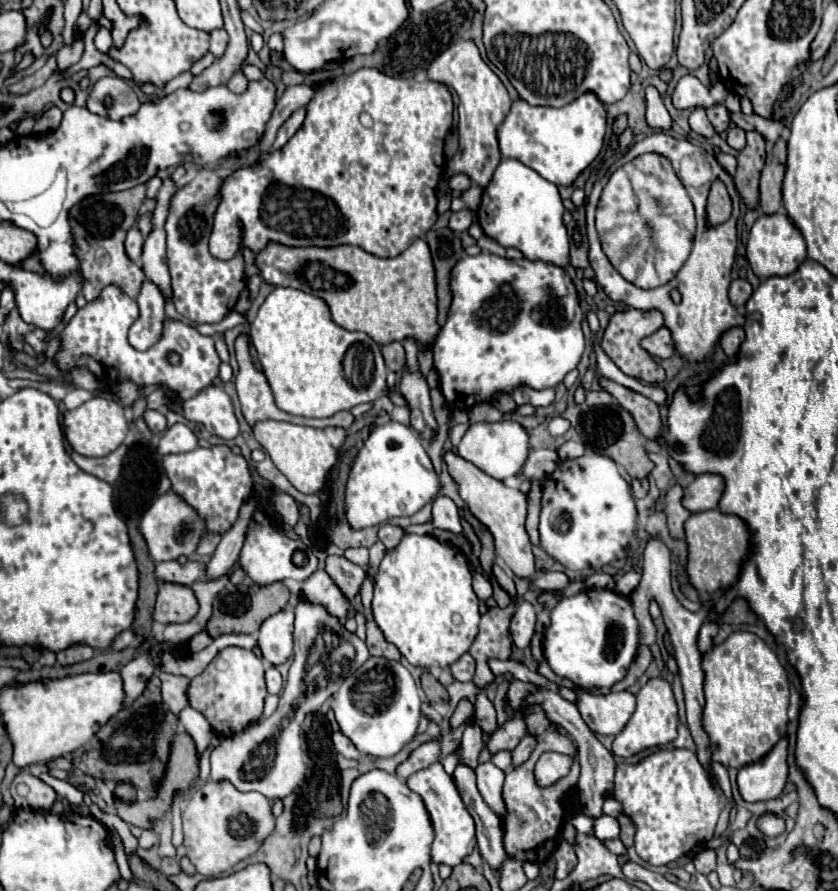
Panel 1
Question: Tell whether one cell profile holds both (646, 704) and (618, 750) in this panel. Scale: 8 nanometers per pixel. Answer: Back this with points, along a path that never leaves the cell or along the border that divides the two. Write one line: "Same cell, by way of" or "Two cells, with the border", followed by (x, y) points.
Same cell, by way of (633, 729)

